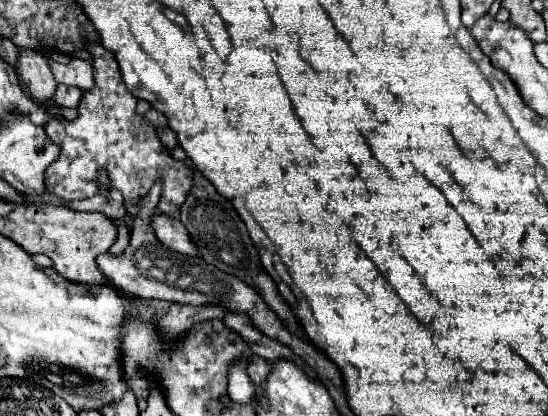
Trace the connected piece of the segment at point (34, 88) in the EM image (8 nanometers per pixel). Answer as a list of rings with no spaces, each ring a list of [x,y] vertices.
[[[20,51],[16,71],[36,101],[48,103],[54,99],[56,81],[54,81],[54,75],[52,75],[46,59],[42,57],[42,53]]]

